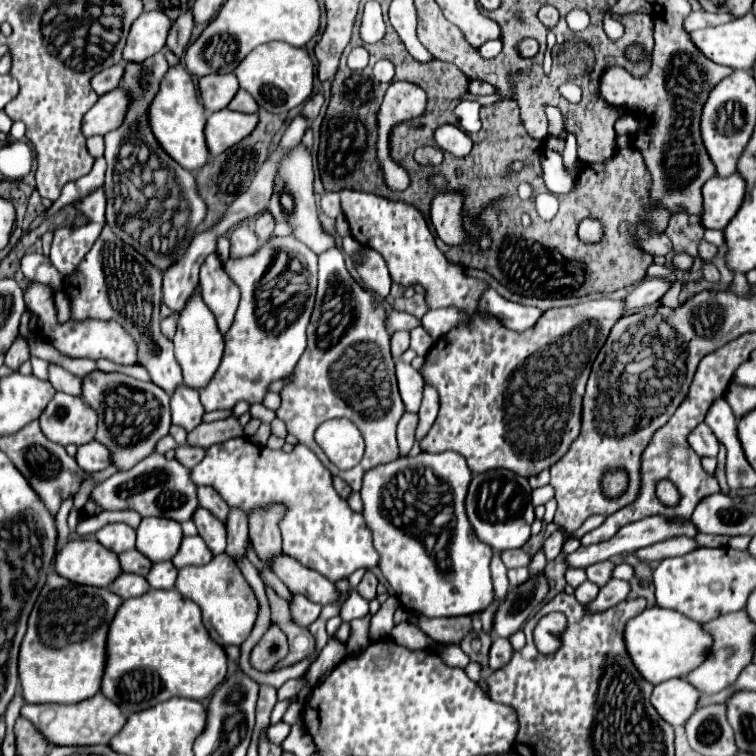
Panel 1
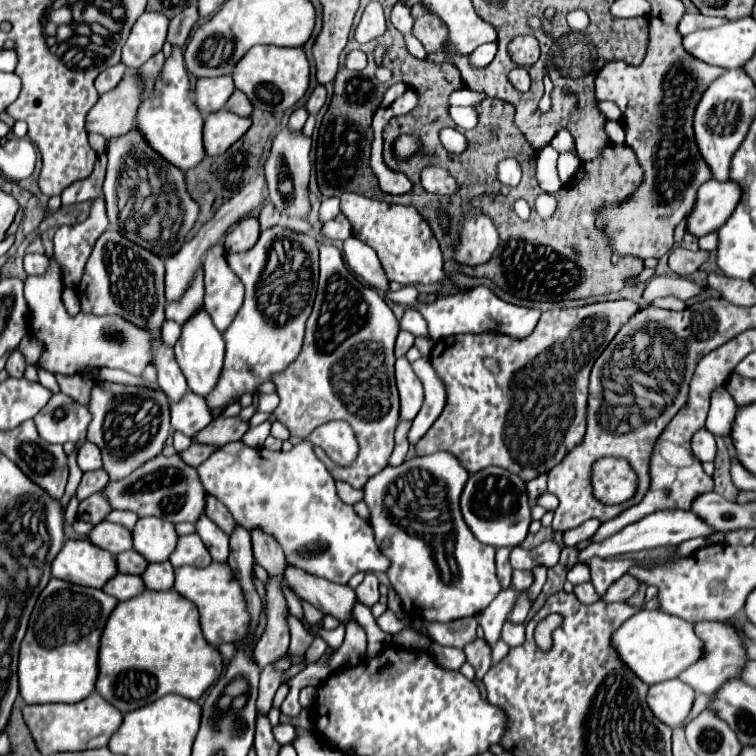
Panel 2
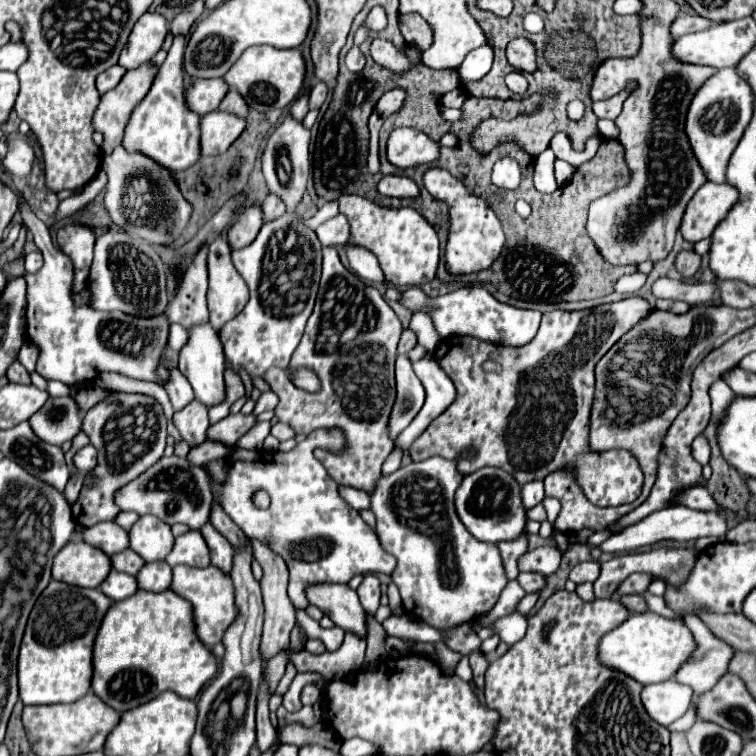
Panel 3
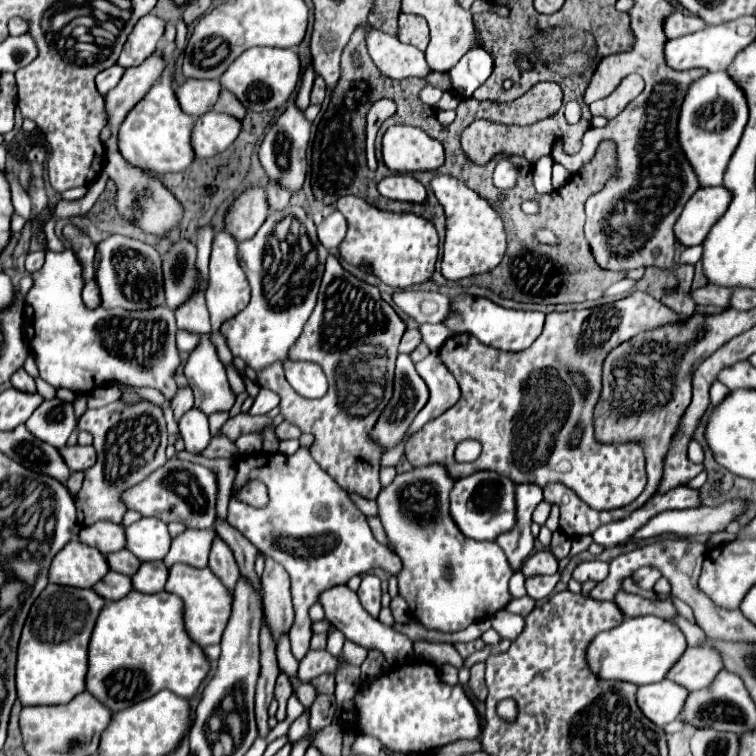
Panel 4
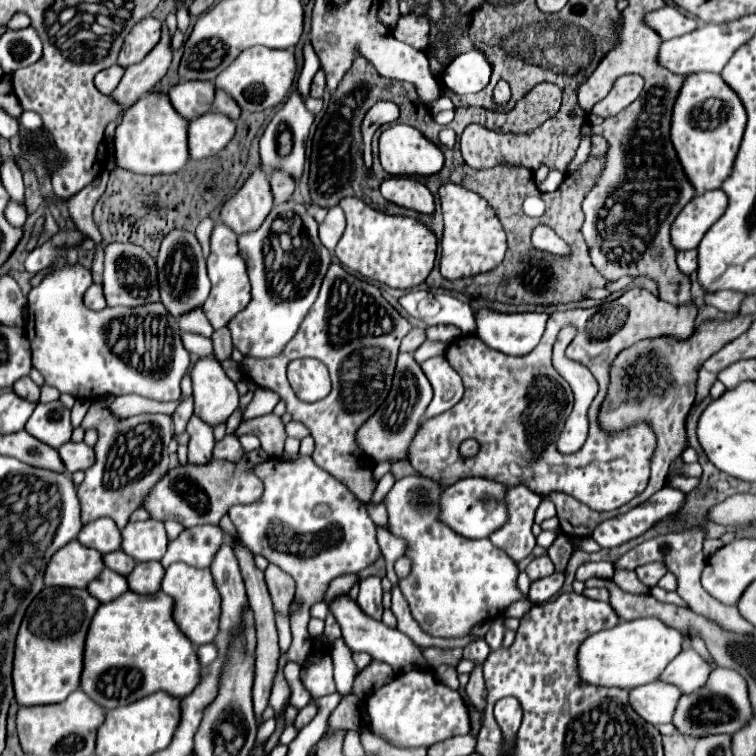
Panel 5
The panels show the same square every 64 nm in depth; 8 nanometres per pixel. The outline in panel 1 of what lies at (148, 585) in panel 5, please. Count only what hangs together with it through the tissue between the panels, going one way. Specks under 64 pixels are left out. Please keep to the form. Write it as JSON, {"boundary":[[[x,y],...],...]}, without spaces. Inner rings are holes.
{"boundary":[[[158,562],[152,566],[152,572],[148,572],[146,580],[152,588],[170,590],[176,584],[176,576],[178,576],[178,570],[172,562]]]}

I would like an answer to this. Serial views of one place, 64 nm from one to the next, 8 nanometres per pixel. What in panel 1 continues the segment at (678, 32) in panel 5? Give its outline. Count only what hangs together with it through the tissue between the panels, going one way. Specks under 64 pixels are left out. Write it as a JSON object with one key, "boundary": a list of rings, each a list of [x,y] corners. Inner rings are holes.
{"boundary":[[[698,10],[698,12],[692,12],[684,22],[684,26],[688,28],[688,32],[694,32],[698,28],[706,28],[706,26],[718,26],[718,24],[724,24],[724,22],[730,22],[734,20],[734,14],[730,12],[706,12],[706,10]]]}

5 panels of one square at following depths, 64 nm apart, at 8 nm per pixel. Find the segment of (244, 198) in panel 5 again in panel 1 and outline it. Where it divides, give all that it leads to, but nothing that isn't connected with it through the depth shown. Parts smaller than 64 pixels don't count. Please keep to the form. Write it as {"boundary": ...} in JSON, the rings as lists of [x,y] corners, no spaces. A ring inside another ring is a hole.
{"boundary":[[[240,224],[232,234],[230,234],[230,258],[246,258],[256,254],[260,248],[256,234],[248,224]]]}

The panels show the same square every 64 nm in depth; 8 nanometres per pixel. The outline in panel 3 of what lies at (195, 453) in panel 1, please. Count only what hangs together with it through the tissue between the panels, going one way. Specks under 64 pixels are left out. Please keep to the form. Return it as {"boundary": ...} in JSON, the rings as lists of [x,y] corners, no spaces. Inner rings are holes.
{"boundary":[[[202,442],[200,446],[194,446],[190,448],[188,452],[188,460],[196,466],[202,466],[210,460],[218,460],[218,458],[224,458],[228,452],[228,446],[226,444],[220,444],[220,442]]]}

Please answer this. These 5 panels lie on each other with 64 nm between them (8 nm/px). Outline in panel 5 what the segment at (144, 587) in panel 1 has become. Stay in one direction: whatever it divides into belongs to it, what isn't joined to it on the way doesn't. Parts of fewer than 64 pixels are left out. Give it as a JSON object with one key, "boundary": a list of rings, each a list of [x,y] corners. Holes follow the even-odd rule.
{"boundary":[[[104,570],[92,586],[88,586],[88,592],[92,592],[92,596],[96,596],[102,602],[112,602],[118,596],[122,596],[124,592],[128,592],[128,580],[126,576],[120,576],[118,572],[112,570]]]}

